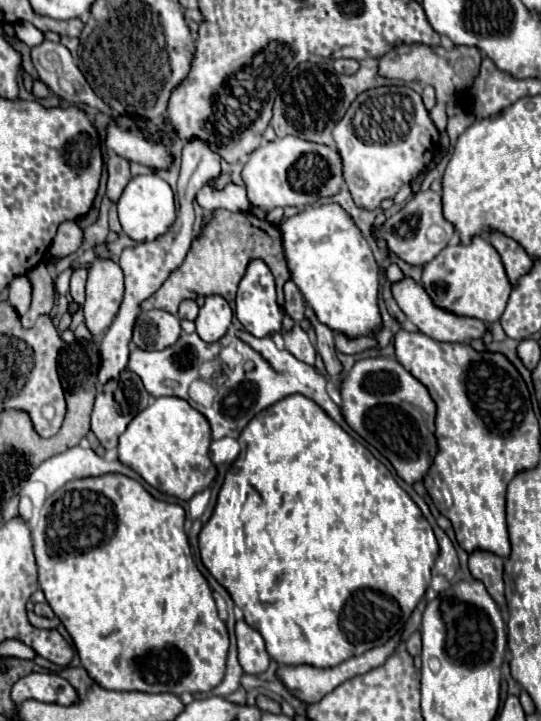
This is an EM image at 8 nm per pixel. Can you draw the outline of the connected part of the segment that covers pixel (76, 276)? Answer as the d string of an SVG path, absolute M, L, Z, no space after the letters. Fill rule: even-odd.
M76 270L72 274L72 280L70 280L70 294L74 298L76 304L84 304L84 286L86 286L86 278L88 278L88 272L86 270Z

